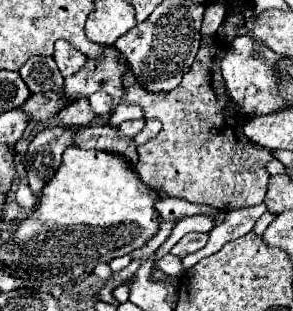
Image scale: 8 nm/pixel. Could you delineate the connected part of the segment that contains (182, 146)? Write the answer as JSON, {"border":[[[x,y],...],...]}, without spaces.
{"border":[[[206,40],[200,46],[200,52],[190,68],[190,72],[182,78],[182,84],[168,92],[168,94],[152,94],[146,92],[128,70],[124,76],[124,102],[140,104],[144,108],[146,118],[158,118],[162,122],[162,130],[155,139],[148,140],[146,144],[138,146],[140,162],[136,166],[140,180],[156,190],[164,190],[170,196],[184,198],[192,204],[206,204],[218,210],[232,210],[244,206],[256,206],[264,202],[266,186],[270,174],[266,172],[266,164],[272,160],[272,154],[262,150],[258,144],[248,140],[242,132],[242,142],[238,140],[238,126],[240,114],[236,112],[220,76],[220,60],[224,58],[226,48],[214,40]]]}

